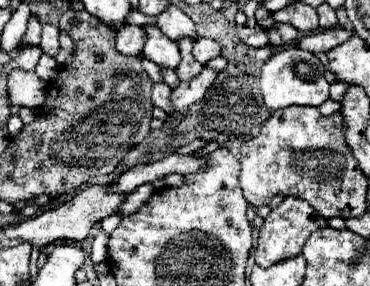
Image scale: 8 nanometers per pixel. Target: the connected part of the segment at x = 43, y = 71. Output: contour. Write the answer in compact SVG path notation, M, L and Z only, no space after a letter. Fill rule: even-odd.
M43 54L35 67L35 72L39 78L46 82L54 81L59 72L59 64L53 57Z

